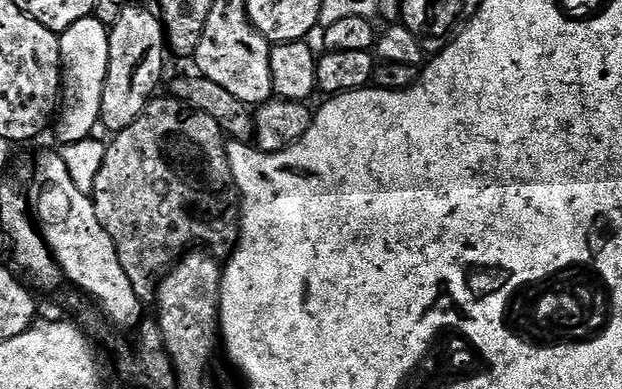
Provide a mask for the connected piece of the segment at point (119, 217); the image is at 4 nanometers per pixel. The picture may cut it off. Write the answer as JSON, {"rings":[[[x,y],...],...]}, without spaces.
{"rings":[[[154,98],[145,106],[143,113],[133,122],[132,127],[116,132],[110,139],[113,140],[108,140],[103,165],[99,165],[97,180],[94,181],[91,192],[91,198],[95,205],[95,217],[99,217],[99,225],[103,225],[103,229],[107,229],[107,237],[111,237],[111,241],[115,241],[115,253],[119,253],[119,265],[123,265],[123,270],[126,271],[131,285],[135,285],[135,293],[140,297],[142,304],[149,305],[156,300],[157,284],[161,282],[167,269],[172,267],[183,253],[190,249],[204,249],[217,257],[225,257],[230,254],[231,248],[237,242],[241,221],[241,204],[237,188],[233,185],[235,173],[229,168],[230,152],[226,150],[227,139],[222,135],[219,125],[207,113],[199,113],[194,107],[182,103],[180,99]]]}

